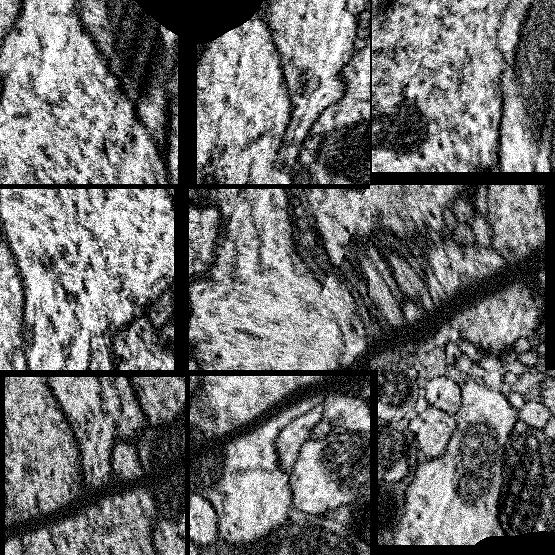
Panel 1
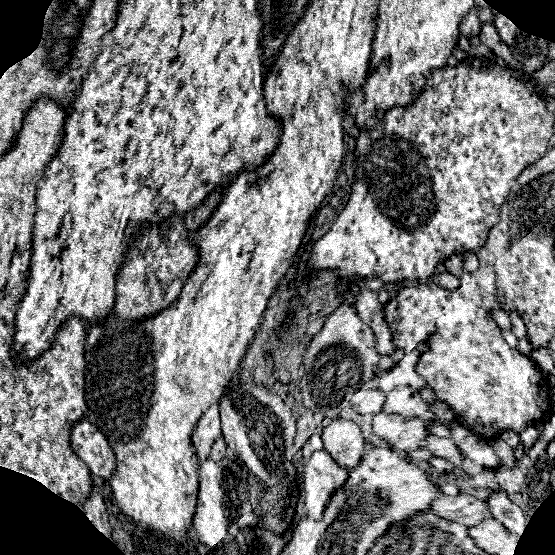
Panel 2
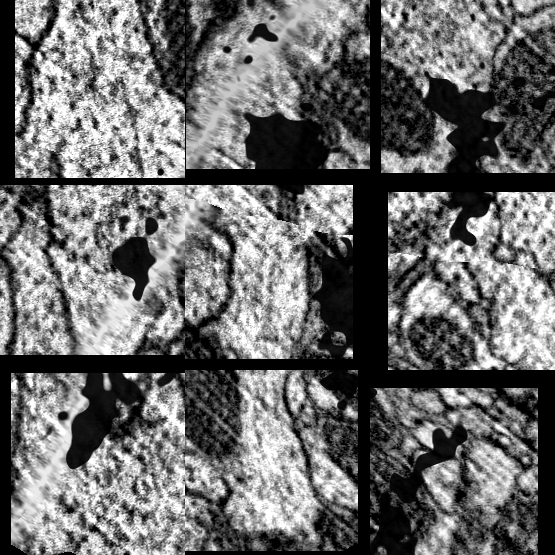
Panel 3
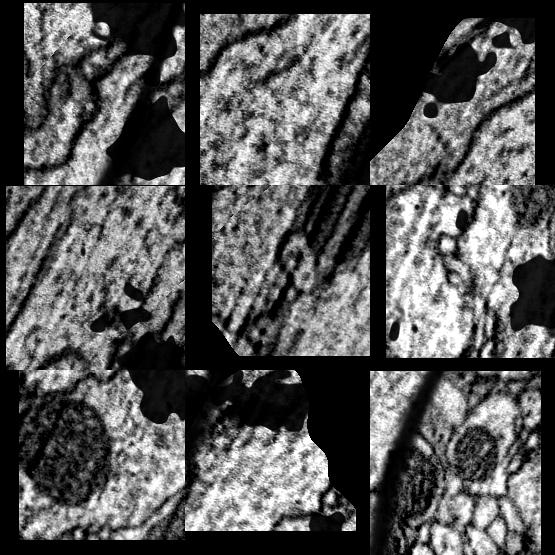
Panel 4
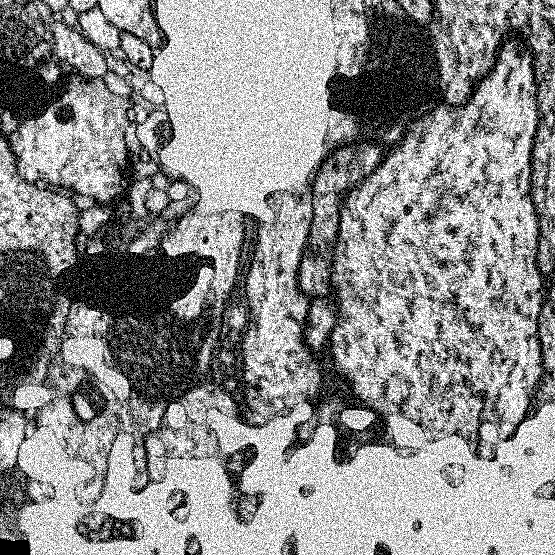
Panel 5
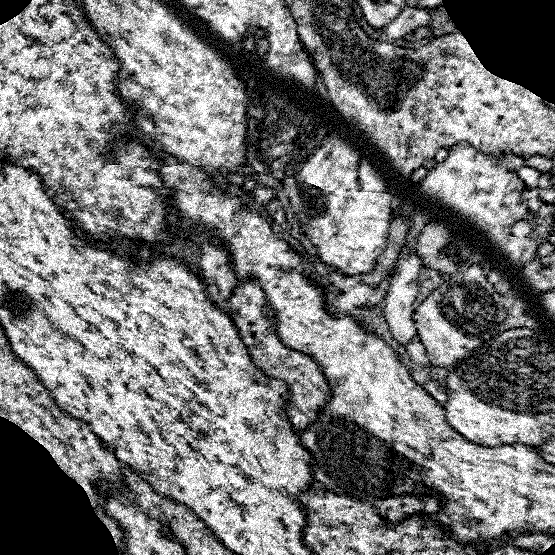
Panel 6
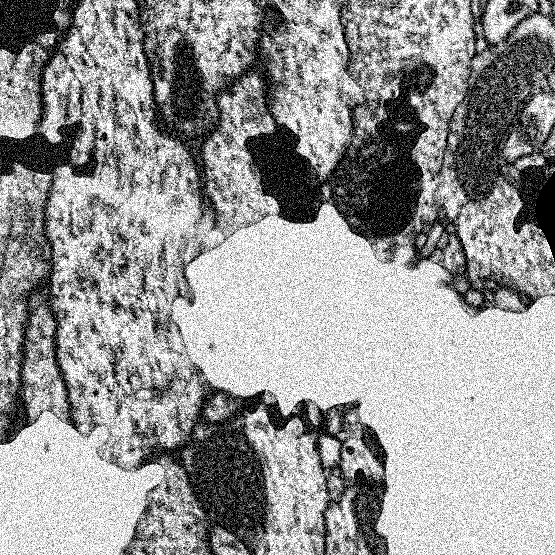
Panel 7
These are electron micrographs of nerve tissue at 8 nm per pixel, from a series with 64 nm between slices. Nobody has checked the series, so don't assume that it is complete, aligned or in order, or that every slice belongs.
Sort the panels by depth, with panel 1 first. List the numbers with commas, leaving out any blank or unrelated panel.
1, 2, 3, 4, 7, 5, 6

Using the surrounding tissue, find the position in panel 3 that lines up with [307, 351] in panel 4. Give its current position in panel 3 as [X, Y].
[264, 543]

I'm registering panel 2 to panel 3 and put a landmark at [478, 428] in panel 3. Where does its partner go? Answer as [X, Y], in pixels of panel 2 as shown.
[401, 443]

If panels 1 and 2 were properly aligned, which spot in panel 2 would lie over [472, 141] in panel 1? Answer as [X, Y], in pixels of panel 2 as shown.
[465, 231]

